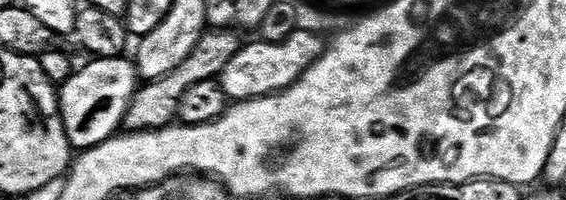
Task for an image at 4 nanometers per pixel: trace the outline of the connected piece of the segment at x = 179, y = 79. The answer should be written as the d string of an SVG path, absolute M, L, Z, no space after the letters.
M209 29L202 36L202 40L198 40L194 52L190 52L190 56L186 56L186 60L182 60L182 64L178 64L178 68L174 68L170 76L162 76L162 80L145 82L137 89L124 117L123 129L128 132L163 130L165 126L173 125L177 121L176 113L178 104L182 104L182 96L187 90L194 88L194 84L219 79L222 68L226 68L226 64L230 64L230 60L238 56L242 45L240 38L241 35L235 30Z

